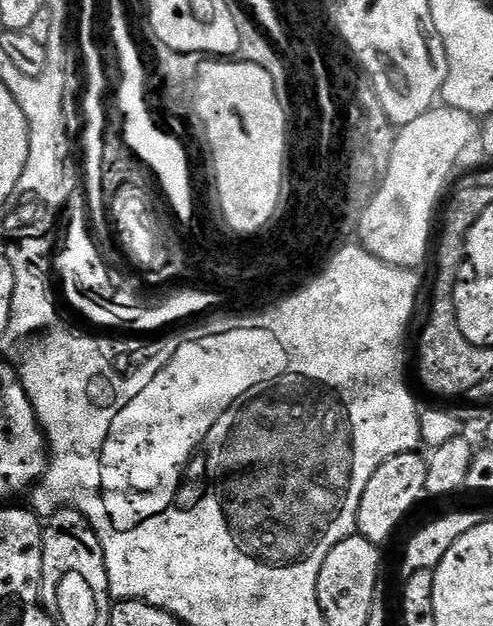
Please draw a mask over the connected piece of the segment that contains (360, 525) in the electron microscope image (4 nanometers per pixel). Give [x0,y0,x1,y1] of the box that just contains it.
[356,452,428,546]

